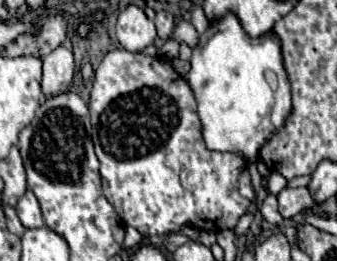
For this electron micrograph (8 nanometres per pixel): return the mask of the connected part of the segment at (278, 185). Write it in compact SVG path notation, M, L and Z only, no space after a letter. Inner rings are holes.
M273 171L271 173L271 177L269 177L269 185L267 185L267 189L269 189L269 193L271 195L277 195L281 189L285 189L287 187L287 179L283 177L283 175L279 175L277 171Z

